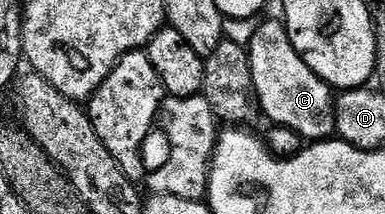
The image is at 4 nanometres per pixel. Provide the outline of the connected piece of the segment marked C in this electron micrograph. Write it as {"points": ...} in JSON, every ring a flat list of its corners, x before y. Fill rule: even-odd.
{"points":[[278,18,260,22,247,48,262,114,279,124,276,126,297,133,304,140,316,143,330,138,336,130,332,88,307,67,292,45,285,23]]}

